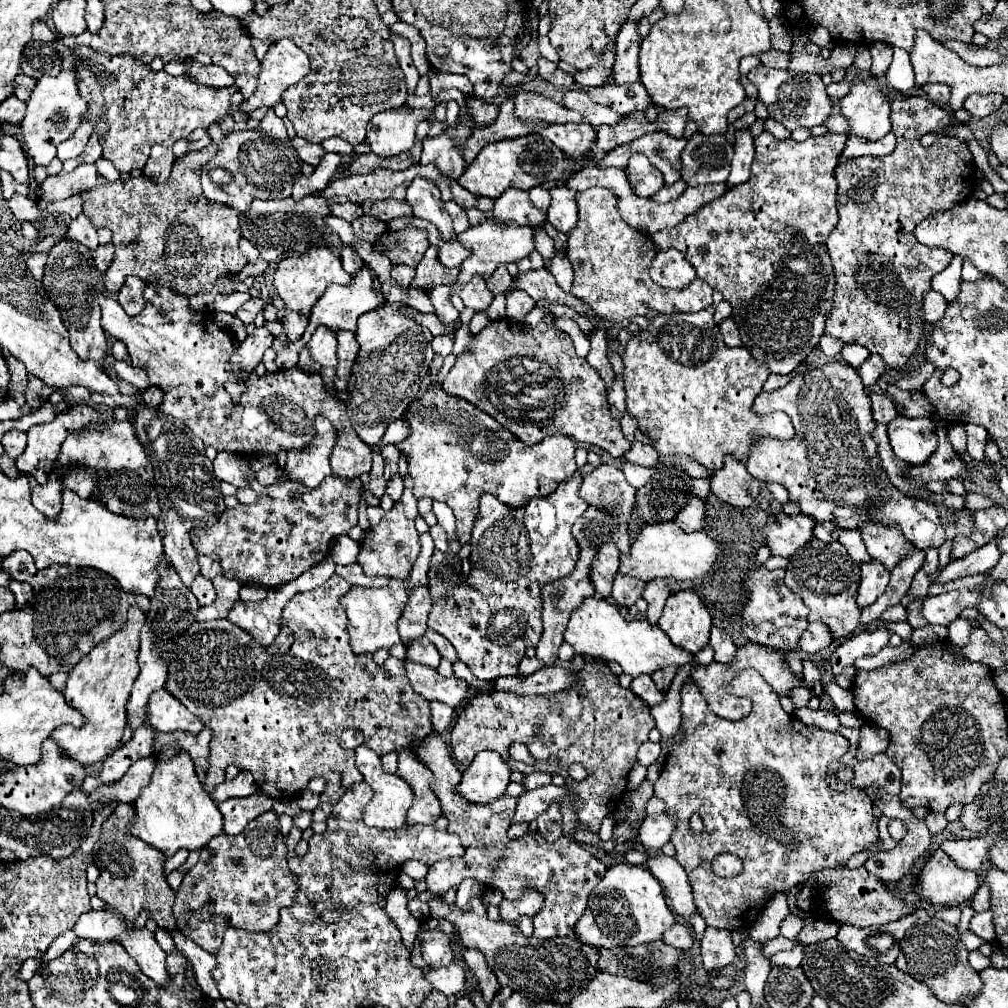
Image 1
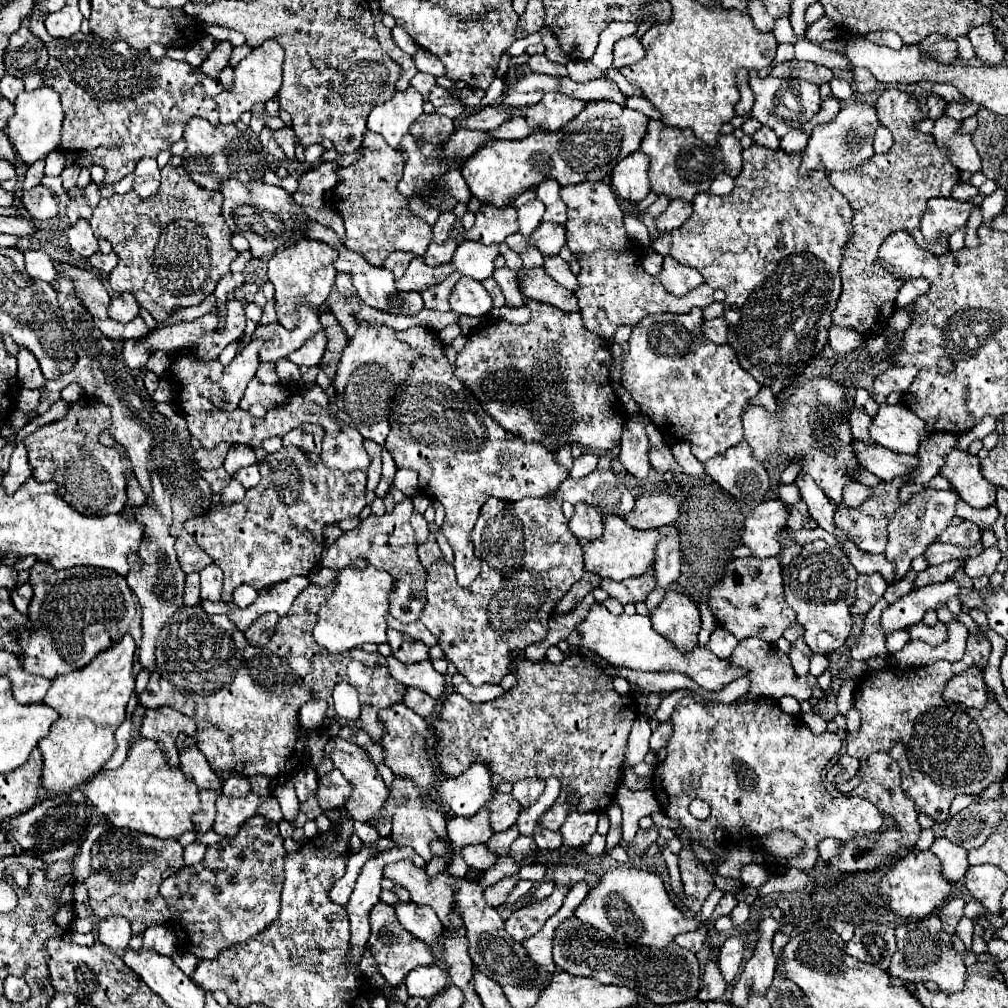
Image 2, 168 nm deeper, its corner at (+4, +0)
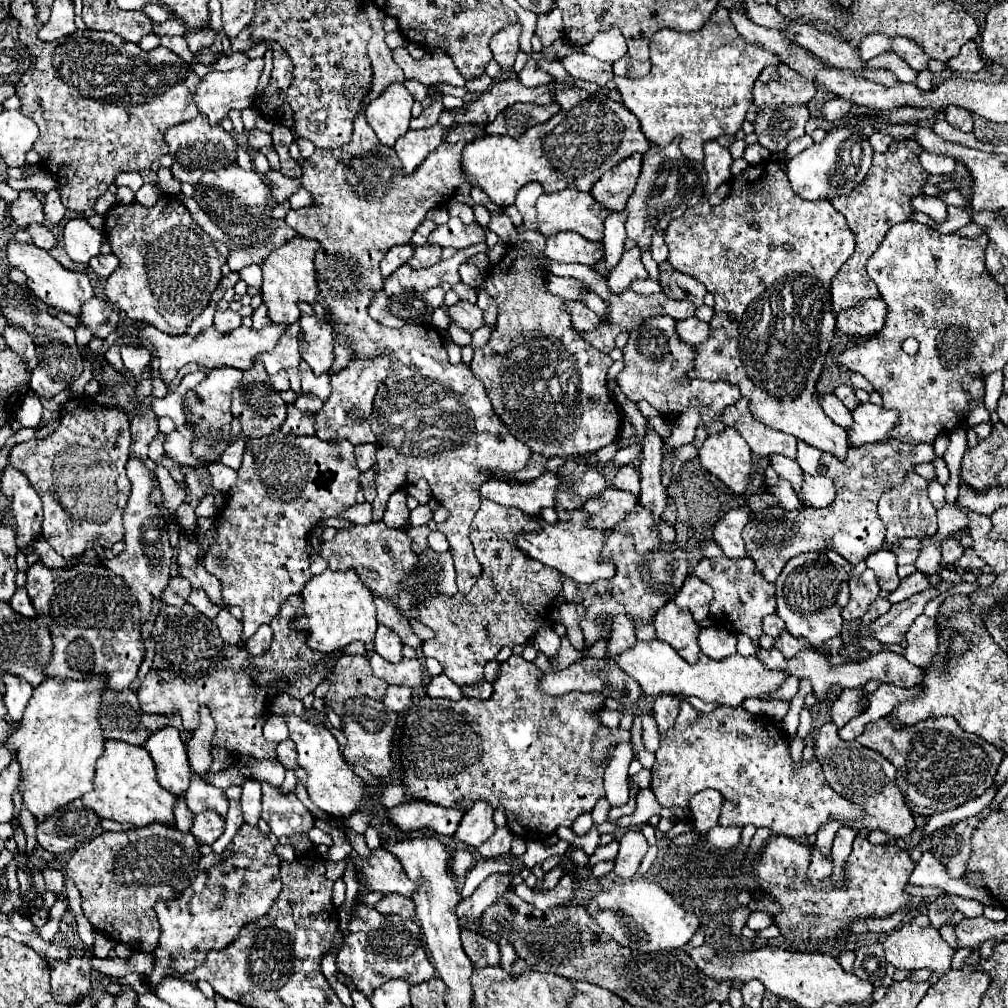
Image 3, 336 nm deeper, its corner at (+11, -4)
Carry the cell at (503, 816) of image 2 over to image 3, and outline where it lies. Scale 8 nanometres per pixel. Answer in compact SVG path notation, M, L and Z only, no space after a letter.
M478 801L468 809L454 833L454 839L470 845L470 847L480 847L490 835L494 835L496 825L492 821L494 809L486 801Z

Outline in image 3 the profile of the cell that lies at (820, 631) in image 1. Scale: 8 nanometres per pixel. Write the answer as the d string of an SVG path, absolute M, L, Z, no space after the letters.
M772 613L772 615L766 615L766 617L764 617L764 621L762 621L762 629L764 629L766 635L770 635L770 637L776 639L778 633L786 631L786 625L784 625L784 621L782 621L776 613Z

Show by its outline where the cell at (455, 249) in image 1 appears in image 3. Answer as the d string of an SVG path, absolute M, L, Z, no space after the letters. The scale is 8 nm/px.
M424 245L424 247L416 247L414 255L408 259L408 265L412 265L414 269L422 269L422 267L432 267L440 261L440 253L442 249L438 249L438 245Z

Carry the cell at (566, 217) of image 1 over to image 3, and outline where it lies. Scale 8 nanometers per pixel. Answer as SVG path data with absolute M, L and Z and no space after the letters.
M528 183L528 185L524 185L522 189L520 189L520 193L518 193L518 197L516 197L516 207L518 207L518 211L522 213L522 219L524 219L524 227L526 229L536 229L536 209L534 209L534 205L536 205L536 199L542 195L544 191L542 191L542 185L538 185L538 183Z

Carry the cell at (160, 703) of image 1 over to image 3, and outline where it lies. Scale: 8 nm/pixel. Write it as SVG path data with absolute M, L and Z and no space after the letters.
M174 727L160 729L160 733L154 733L144 747L156 763L158 783L176 797L184 795L192 771L188 765L186 745L180 739L180 731Z

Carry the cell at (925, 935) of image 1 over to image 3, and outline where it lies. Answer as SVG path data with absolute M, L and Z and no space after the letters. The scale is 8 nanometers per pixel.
M916 913L906 925L892 931L882 945L884 945L886 961L892 963L896 969L930 969L930 971L938 971L940 975L950 971L954 949L946 941L942 941L938 929L932 927L930 919L924 913Z

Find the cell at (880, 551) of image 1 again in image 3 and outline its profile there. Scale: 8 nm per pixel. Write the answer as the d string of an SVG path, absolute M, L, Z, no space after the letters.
M888 439L880 445L874 443L850 447L844 461L836 459L832 453L822 453L818 471L820 475L826 475L834 481L834 503L824 509L804 505L796 511L786 511L780 505L774 505L758 515L752 515L742 531L748 557L756 563L756 569L770 583L776 581L776 577L792 557L810 551L824 553L832 549L852 565L864 561L870 553L880 551L884 545L886 527L876 511L880 495L890 489L890 485L896 485L906 475L906 471L912 469L914 463L932 461L934 457L936 453L932 445L910 445L894 439Z

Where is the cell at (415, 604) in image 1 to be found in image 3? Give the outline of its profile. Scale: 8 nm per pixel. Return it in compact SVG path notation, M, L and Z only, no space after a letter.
M382 521L380 523L368 523L368 525L350 525L338 529L336 537L332 541L322 543L320 555L330 563L330 569L354 569L362 583L380 595L382 599L392 601L398 597L398 603L402 609L410 609L410 593L404 589L404 577L410 575L410 571L416 567L418 557L410 549L410 537L406 531L390 529Z

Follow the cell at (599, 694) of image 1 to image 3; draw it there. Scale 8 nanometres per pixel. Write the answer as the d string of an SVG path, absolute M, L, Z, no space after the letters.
M512 655L508 661L500 663L500 669L498 669L498 677L496 681L492 683L494 685L494 693L488 701L482 701L482 699L474 699L474 697L462 697L460 701L450 701L450 699L432 699L432 697L422 697L418 699L410 709L404 709L400 715L398 715L398 723L396 723L396 733L394 733L394 747L398 751L398 763L400 763L400 771L402 771L402 783L406 787L406 797L408 801L426 801L426 803L434 803L434 805L440 805L440 807L460 807L464 811L470 809L470 805L474 801L488 801L494 809L498 809L500 805L504 807L506 811L506 819L508 819L508 829L522 837L524 841L544 841L546 837L554 835L558 827L572 827L574 819L582 813L590 813L596 805L596 801L600 797L604 797L604 769L606 769L606 763L604 765L594 765L592 763L592 757L590 757L590 751L592 751L592 735L594 731L600 727L600 721L598 721L598 715L596 711L602 709L602 703L604 703L604 697L600 695L594 695L594 693L566 693L566 695L560 695L560 697L550 697L550 695L544 695L540 689L538 689L538 681L542 677L542 671L534 665L534 663L528 663L524 661L520 655Z

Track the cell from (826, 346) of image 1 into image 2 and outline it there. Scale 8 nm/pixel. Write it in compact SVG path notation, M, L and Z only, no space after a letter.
M831 327L829 329L829 341L827 345L839 353L839 355L845 355L845 353L851 353L853 349L857 349L859 345L863 343L863 337L857 337L857 333L849 333L845 329L839 329L839 327Z

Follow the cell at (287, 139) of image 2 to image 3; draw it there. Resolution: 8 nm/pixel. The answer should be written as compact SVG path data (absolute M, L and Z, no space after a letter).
M250 129L250 131L246 131L246 139L248 139L248 145L252 147L252 149L262 149L262 147L268 147L268 145L272 145L272 139L270 139L270 133L264 133L264 131L260 131L260 129Z

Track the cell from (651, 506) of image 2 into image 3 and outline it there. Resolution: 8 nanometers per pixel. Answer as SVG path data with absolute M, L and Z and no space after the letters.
M608 487L608 489L600 491L596 497L588 499L584 503L582 511L586 511L590 515L588 527L606 531L606 529L612 529L614 525L618 525L634 509L636 501L638 499L632 493Z

